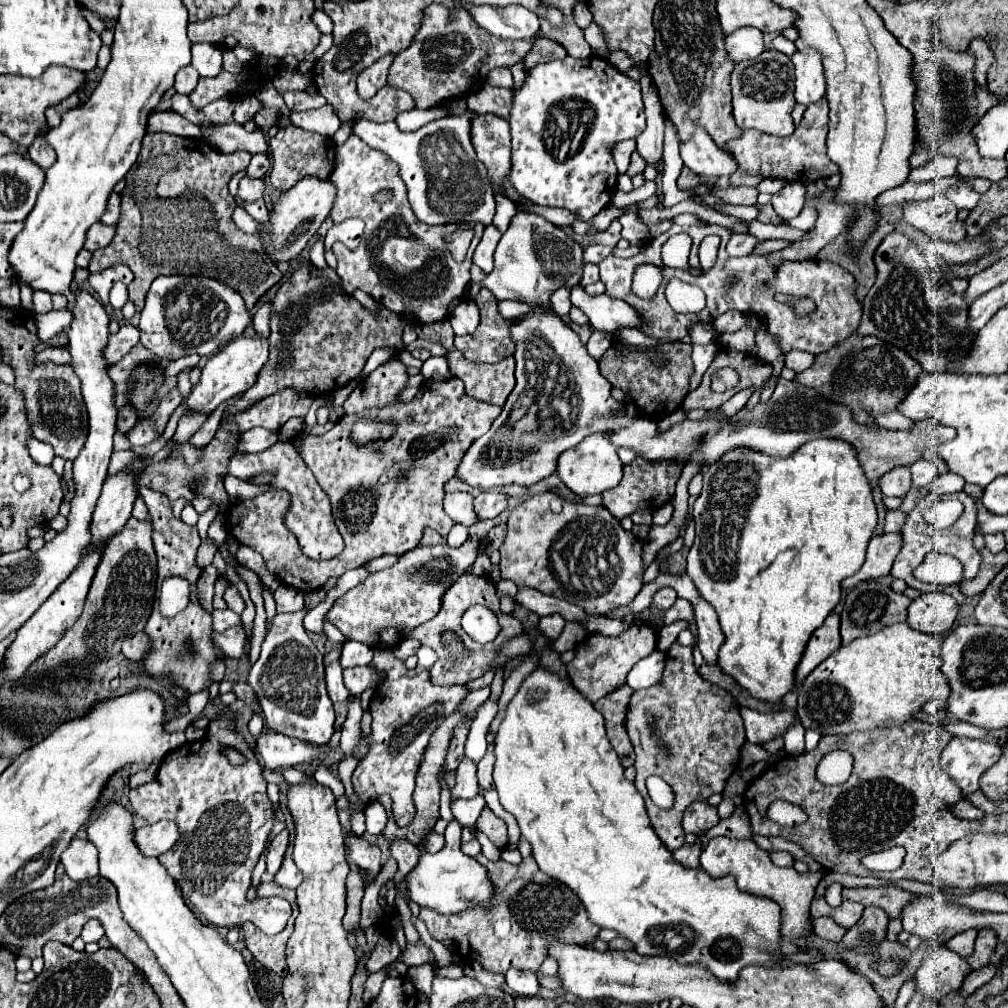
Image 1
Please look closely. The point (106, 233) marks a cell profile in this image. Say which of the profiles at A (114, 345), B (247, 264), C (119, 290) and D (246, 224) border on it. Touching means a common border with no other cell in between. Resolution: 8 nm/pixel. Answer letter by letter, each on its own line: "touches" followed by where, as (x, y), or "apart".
A: apart
B: touches (109, 243)
C: apart
D: apart

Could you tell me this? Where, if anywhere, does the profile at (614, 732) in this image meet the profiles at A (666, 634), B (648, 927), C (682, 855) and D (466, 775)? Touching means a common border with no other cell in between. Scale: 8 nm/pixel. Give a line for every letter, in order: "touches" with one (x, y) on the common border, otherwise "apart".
A: apart
B: touches (607, 737)
C: apart
D: apart

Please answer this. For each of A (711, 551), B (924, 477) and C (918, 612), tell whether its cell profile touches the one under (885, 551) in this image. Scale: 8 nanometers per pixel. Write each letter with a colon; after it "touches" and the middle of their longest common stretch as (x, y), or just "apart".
A: touches (860, 566)
B: apart
C: apart

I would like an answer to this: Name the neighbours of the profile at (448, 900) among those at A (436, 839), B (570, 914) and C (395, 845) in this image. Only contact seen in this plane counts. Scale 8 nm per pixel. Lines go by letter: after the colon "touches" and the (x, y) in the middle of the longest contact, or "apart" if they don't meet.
A: touches (440, 848)
B: touches (470, 906)
C: touches (413, 869)

